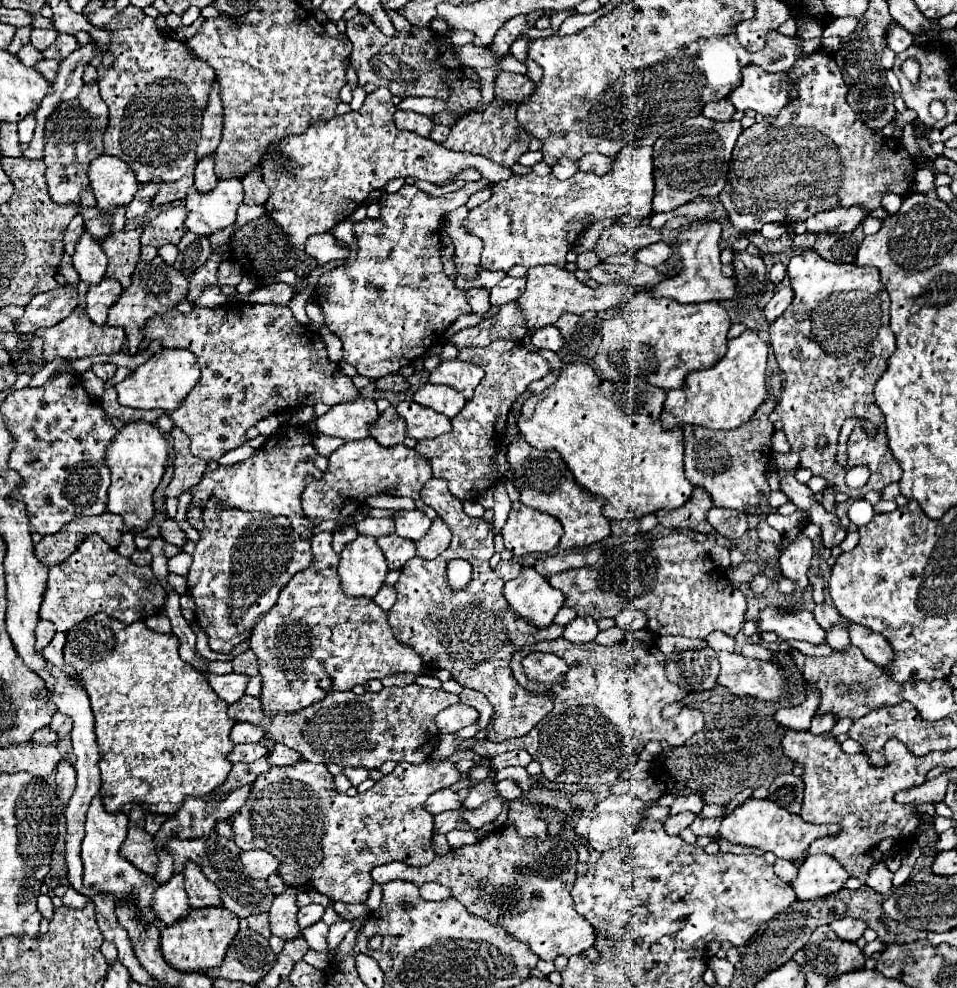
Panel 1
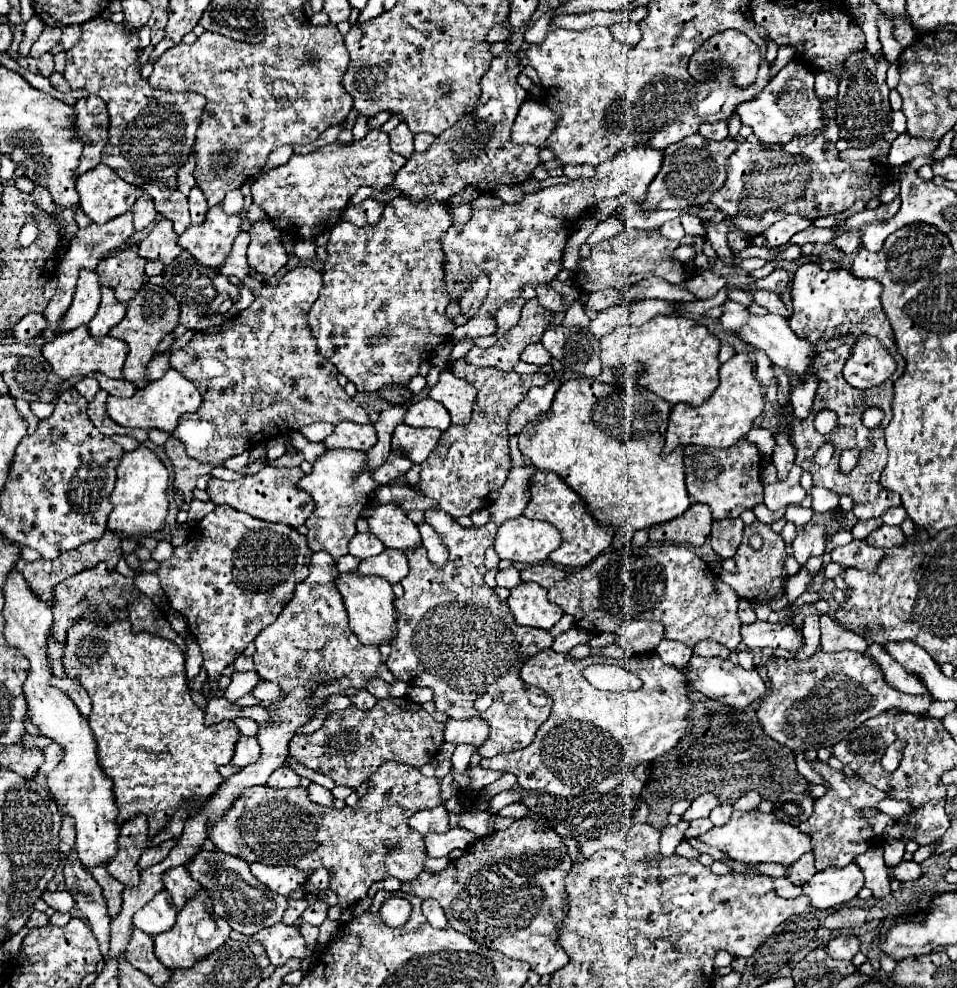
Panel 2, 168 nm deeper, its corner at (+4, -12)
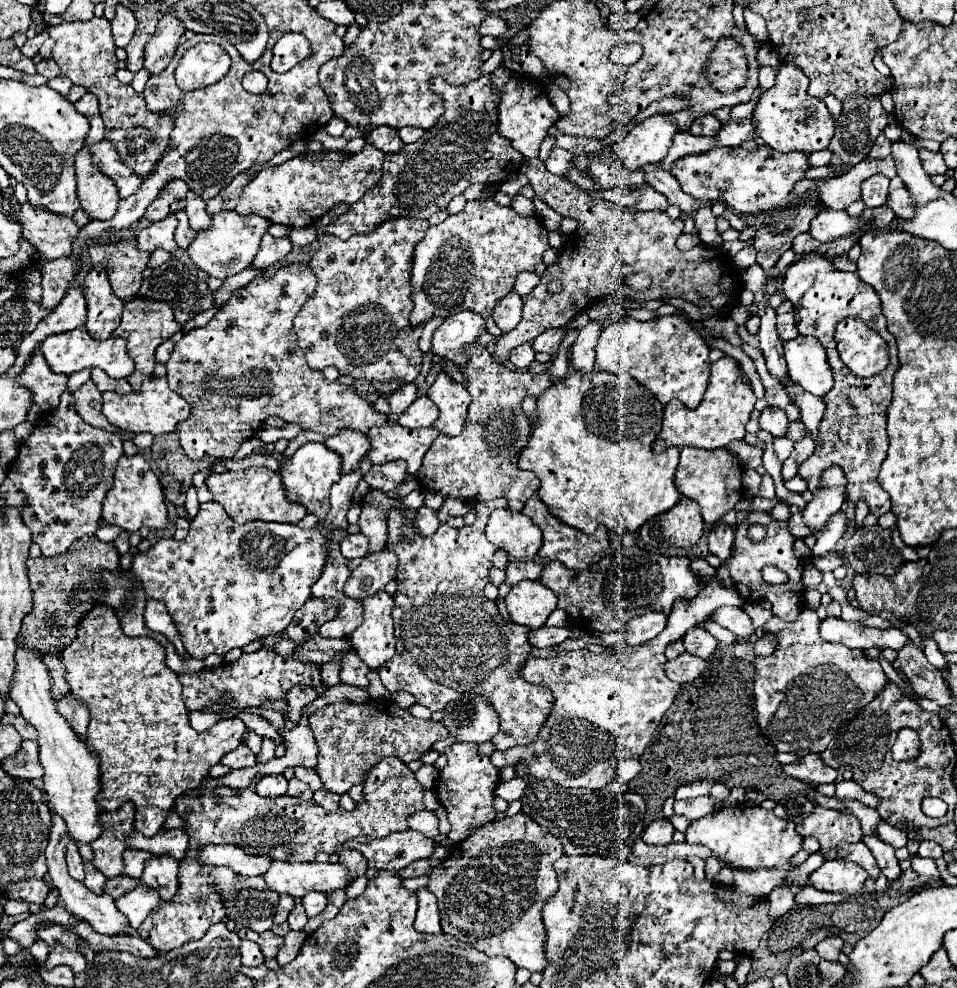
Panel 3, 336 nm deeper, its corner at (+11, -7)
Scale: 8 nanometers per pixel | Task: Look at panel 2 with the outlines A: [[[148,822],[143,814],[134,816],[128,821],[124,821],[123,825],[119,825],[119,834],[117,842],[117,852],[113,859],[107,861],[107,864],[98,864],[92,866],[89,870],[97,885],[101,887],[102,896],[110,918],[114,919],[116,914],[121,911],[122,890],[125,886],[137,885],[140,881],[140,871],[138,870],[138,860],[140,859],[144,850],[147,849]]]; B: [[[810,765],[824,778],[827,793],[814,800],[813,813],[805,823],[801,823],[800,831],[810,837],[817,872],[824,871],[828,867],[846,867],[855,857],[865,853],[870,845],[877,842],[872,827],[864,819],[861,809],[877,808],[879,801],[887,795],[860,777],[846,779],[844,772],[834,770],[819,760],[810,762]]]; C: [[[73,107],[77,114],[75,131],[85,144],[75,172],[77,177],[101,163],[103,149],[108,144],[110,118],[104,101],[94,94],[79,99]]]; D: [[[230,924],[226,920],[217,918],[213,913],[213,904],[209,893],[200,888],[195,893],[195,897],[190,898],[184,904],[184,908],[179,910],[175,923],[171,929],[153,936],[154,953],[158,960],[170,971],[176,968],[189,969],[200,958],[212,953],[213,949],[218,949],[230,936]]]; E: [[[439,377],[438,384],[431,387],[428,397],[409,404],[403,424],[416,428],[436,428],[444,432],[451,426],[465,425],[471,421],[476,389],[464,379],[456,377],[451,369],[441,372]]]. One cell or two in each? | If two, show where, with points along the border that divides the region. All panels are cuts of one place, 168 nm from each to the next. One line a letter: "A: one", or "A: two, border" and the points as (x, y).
A: two, border (106, 864), (105, 869), (107, 872), (124, 886)
B: one
C: one
D: one
E: two, border (428, 396), (433, 400), (437, 400), (447, 410), (451, 425)

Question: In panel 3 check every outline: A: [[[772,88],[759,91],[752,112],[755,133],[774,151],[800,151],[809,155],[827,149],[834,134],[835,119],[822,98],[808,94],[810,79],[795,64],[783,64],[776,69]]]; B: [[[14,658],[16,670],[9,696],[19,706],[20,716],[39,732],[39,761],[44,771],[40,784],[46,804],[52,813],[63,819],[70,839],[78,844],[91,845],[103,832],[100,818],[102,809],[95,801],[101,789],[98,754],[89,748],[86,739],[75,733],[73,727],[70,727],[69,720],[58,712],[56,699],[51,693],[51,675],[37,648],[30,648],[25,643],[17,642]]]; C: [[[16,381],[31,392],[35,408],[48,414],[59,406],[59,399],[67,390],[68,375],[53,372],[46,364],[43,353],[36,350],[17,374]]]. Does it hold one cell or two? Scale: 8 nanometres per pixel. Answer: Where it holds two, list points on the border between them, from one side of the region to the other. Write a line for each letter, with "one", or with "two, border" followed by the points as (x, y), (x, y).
A: one
B: one
C: one

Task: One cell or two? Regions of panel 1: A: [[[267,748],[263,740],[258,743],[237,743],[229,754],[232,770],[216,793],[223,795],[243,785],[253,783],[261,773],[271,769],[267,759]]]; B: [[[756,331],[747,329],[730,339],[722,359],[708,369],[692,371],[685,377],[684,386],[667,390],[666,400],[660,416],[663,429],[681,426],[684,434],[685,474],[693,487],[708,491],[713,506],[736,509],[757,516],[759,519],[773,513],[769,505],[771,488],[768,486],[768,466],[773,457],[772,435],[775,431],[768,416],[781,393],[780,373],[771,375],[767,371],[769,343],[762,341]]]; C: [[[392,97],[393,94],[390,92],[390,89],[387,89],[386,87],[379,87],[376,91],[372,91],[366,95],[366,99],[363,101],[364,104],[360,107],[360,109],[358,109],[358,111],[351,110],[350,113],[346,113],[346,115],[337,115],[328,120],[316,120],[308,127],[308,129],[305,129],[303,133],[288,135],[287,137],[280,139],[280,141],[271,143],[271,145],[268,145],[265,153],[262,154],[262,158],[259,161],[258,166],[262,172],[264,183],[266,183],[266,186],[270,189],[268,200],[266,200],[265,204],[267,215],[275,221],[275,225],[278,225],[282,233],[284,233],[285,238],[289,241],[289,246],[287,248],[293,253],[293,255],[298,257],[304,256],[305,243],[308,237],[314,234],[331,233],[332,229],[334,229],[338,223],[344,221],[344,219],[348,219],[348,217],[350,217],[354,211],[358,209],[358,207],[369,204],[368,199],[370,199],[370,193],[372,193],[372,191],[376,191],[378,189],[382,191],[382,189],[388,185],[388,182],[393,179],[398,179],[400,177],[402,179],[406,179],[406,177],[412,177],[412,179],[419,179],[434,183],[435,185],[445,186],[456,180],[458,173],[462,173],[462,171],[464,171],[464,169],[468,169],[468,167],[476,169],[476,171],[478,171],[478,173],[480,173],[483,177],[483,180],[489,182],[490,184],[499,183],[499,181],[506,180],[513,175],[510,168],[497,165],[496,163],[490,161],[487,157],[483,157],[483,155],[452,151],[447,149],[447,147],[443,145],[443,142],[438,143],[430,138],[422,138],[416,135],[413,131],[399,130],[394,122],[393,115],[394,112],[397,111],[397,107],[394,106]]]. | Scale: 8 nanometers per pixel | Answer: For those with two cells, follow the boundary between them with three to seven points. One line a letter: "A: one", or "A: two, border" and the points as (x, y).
A: two, border (265, 755), (253, 761), (238, 761), (233, 764)
B: two, border (770, 374), (769, 394), (742, 424), (733, 428), (708, 428), (689, 423), (681, 426)
C: one

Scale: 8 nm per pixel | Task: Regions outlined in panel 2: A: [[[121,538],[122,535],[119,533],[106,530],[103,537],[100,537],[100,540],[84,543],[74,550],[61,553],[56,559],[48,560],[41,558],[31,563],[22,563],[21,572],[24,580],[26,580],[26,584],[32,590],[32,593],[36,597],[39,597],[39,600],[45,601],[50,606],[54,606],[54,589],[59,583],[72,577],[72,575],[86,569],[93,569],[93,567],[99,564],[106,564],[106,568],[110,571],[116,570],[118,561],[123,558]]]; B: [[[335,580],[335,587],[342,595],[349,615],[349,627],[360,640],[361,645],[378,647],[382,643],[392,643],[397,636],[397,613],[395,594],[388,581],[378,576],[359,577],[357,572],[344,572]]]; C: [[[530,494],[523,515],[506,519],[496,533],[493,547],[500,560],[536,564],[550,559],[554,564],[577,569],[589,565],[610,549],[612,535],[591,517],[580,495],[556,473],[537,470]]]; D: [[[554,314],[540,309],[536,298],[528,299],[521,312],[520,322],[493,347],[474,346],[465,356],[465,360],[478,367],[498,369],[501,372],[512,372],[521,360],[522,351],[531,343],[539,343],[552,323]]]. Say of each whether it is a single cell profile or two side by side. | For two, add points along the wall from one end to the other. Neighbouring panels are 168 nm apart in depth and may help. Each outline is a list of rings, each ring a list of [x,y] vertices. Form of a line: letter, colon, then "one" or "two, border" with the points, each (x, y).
A: one
B: one
C: two, border (523, 516), (548, 522), (559, 533), (559, 545), (548, 556), (549, 558)
D: one

